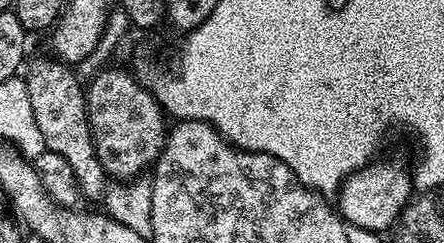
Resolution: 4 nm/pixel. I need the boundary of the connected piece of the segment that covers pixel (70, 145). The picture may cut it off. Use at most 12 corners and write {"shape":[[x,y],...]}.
{"shape":[[31,59],[26,83],[46,150],[99,203],[106,175],[71,65]]}

